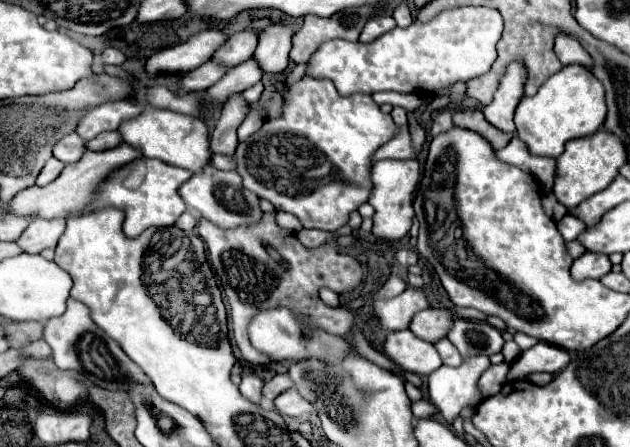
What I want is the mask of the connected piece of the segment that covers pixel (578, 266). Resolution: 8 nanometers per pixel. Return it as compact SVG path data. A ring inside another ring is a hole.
M583 253L571 265L571 277L575 281L601 279L609 271L611 271L611 261L607 255L601 255L601 253Z

